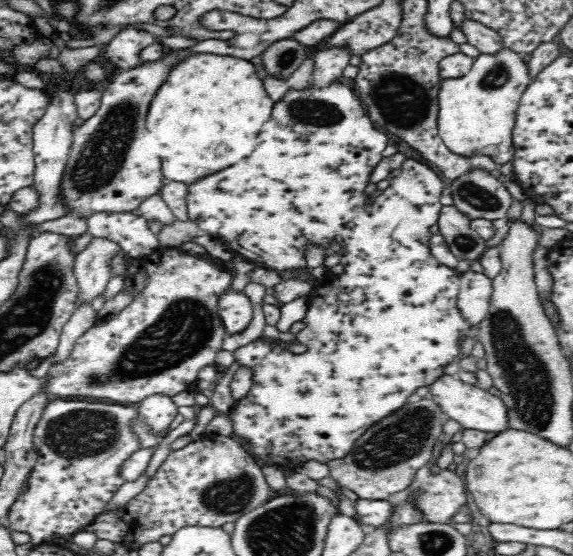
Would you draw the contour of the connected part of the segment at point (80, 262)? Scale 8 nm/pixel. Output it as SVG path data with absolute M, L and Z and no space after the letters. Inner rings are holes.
M94 238L92 244L74 258L74 274L78 285L78 294L73 304L75 310L90 304L104 292L110 279L110 259L119 250L119 246L111 240Z

